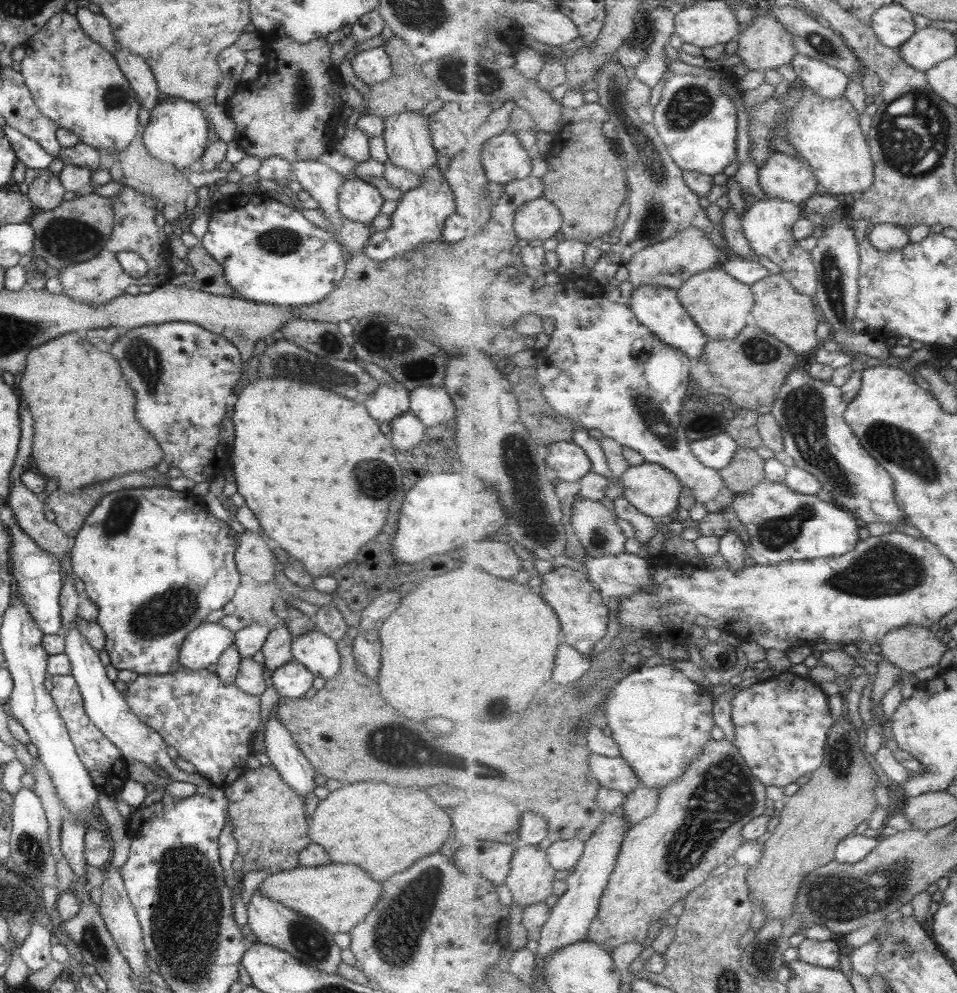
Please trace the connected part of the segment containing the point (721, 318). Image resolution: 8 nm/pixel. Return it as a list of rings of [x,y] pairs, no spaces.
[[[721,267],[693,275],[678,289],[678,296],[703,332],[715,340],[732,339],[739,335],[751,322],[752,308],[756,306],[751,285],[737,280]]]

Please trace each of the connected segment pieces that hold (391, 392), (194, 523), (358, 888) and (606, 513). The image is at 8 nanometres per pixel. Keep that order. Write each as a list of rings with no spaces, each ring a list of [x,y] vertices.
[[[397,381],[379,384],[365,400],[365,408],[369,416],[377,422],[387,424],[408,411],[409,392]]]
[[[167,487],[128,488],[110,492],[98,500],[97,506],[94,506],[85,517],[79,533],[71,541],[69,568],[72,570],[72,574],[83,582],[87,599],[97,607],[95,621],[104,634],[105,642],[102,649],[107,652],[111,666],[117,670],[131,670],[137,675],[164,675],[179,670],[178,650],[185,635],[197,628],[197,625],[205,620],[205,616],[209,612],[219,610],[230,602],[238,587],[241,574],[236,569],[234,559],[238,540],[235,537],[227,536],[229,530],[230,527],[226,525],[226,522],[207,513],[205,505],[203,506],[199,500],[195,505],[193,496],[189,496],[187,491],[174,491]]]
[[[350,864],[296,866],[268,875],[258,888],[269,900],[309,918],[331,934],[348,933],[371,912],[381,896],[381,886],[365,876],[358,866]]]
[[[576,494],[572,505],[571,525],[586,556],[617,556],[625,553],[627,536],[620,528],[618,516],[600,501]]]

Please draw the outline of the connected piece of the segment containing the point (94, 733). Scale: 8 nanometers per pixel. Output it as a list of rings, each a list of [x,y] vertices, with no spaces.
[[[70,674],[66,676],[52,676],[51,682],[53,688],[51,688],[48,693],[51,695],[58,715],[64,722],[78,759],[83,763],[85,770],[88,772],[89,778],[91,778],[96,788],[103,794],[114,798],[117,812],[127,820],[137,808],[125,804],[120,797],[120,788],[123,788],[125,781],[128,779],[127,769],[125,768],[126,763],[123,760],[122,754],[117,750],[117,748],[115,748],[114,744],[111,744],[110,740],[107,740],[101,734],[100,730],[95,728],[94,724],[91,724],[91,721],[87,718],[87,715],[84,713],[79,689]]]

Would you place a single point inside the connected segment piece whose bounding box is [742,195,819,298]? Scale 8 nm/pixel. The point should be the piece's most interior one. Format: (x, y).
(768, 225)

